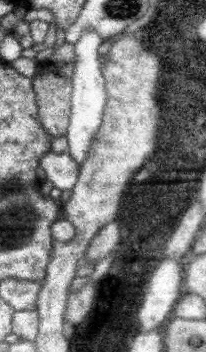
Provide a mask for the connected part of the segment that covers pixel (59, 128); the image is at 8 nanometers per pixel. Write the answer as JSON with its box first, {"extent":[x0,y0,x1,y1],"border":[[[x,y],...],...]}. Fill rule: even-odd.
{"extent":[33,59,73,141],"border":[[[73,59],[62,68],[54,63],[44,65],[43,75],[33,77],[33,89],[37,93],[38,120],[49,133],[50,141],[67,133],[71,115]]]}

